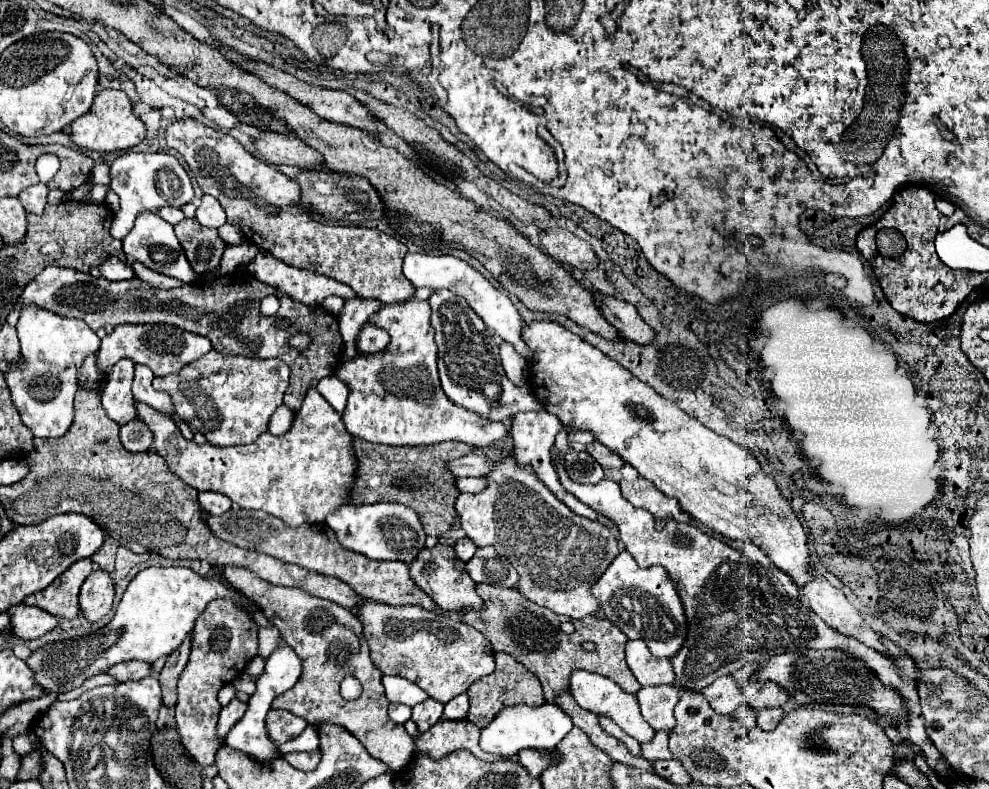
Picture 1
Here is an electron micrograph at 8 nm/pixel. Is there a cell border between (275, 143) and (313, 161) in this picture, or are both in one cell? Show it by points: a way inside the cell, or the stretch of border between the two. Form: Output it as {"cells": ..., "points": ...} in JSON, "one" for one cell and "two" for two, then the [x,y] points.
{"cells":"one","points":[[293,152]]}

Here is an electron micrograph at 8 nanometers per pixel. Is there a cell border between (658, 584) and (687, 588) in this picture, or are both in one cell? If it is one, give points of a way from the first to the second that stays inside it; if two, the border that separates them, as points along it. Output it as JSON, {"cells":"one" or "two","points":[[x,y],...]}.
{"cells":"two","points":[[632,555],[640,568],[646,569],[655,565],[665,568],[669,581],[676,585],[681,605],[684,605],[687,628]]}

